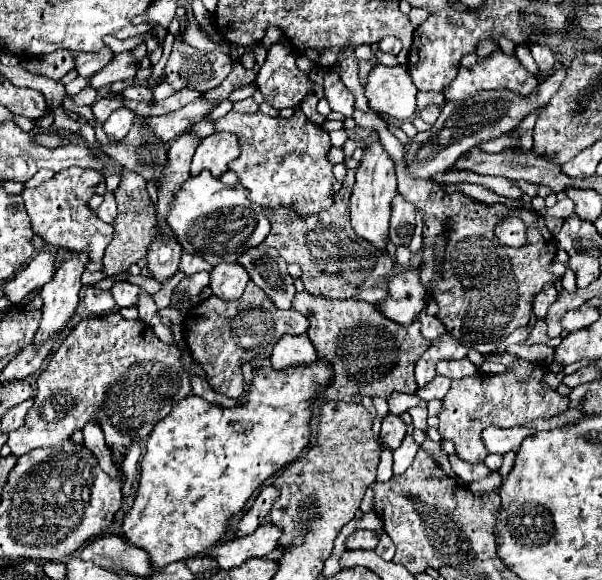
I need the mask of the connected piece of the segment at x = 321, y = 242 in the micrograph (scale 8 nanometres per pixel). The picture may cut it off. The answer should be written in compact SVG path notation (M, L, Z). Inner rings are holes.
M347 170L341 192L335 196L333 206L305 218L299 218L289 208L277 208L277 212L265 210L265 216L271 222L271 232L265 238L265 244L273 246L285 258L287 264L301 266L305 290L311 294L321 294L337 300L357 298L361 290L381 286L381 282L385 282L393 272L391 258L377 252L377 248L357 238L357 234L353 232L349 216L353 184L355 170Z

